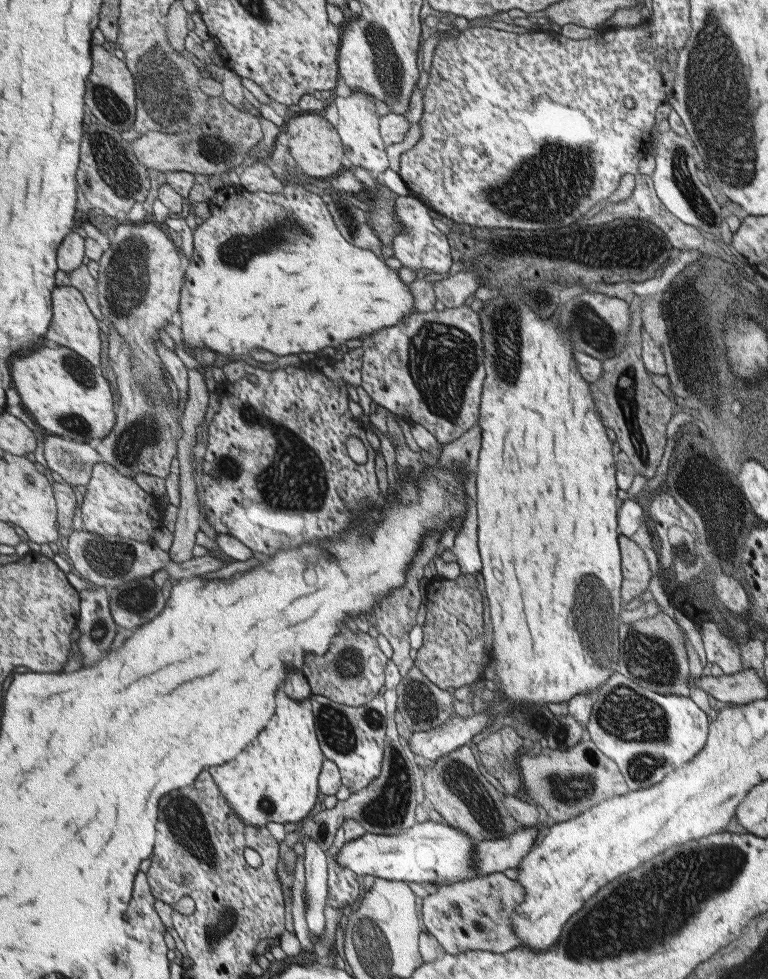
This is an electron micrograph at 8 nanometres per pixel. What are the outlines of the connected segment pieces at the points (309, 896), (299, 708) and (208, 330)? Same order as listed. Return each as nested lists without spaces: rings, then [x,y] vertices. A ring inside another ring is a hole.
[[[305,838],[309,853],[305,856],[306,870],[306,918],[310,931],[314,935],[323,935],[328,928],[326,920],[326,908],[329,905],[330,896],[330,871],[329,856],[321,853],[320,842],[314,838]]]
[[[284,687],[280,689],[279,694],[278,714],[272,720],[272,726],[268,726],[268,730],[264,730],[264,734],[260,736],[256,746],[250,746],[238,760],[232,760],[226,766],[216,766],[212,770],[212,774],[216,776],[216,782],[220,782],[220,788],[240,818],[257,827],[266,826],[269,822],[302,823],[316,813],[323,796],[320,777],[322,777],[327,756],[324,754],[317,731],[313,700],[311,697],[303,700],[292,698]]]
[[[291,181],[286,185],[284,192],[252,192],[248,190],[243,184],[240,185],[225,185],[219,189],[216,195],[210,199],[210,207],[212,209],[212,216],[206,221],[199,221],[198,227],[194,230],[195,251],[192,257],[193,262],[186,270],[187,278],[184,285],[181,312],[182,316],[182,331],[184,340],[191,348],[211,348],[216,352],[222,354],[236,354],[236,356],[248,356],[258,348],[270,350],[274,354],[280,356],[290,356],[290,354],[302,354],[302,352],[320,352],[324,348],[340,348],[342,344],[346,344],[348,340],[354,338],[364,338],[366,334],[372,334],[380,328],[386,326],[394,326],[414,312],[414,297],[410,292],[410,287],[406,286],[398,274],[394,270],[390,270],[378,256],[384,252],[384,246],[381,240],[377,237],[375,229],[369,225],[369,213],[360,210],[358,206],[354,206],[348,198],[340,196],[344,192],[332,190],[330,194],[324,194],[326,202],[332,206],[332,212],[336,216],[336,222],[340,224],[340,228],[334,222],[332,212],[328,210],[330,206],[324,202],[324,198],[320,194],[310,192],[308,188],[300,186],[300,182]]]

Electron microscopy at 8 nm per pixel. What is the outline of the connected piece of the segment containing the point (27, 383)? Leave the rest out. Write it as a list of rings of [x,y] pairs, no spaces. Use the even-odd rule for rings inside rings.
[[[42,348],[36,354],[16,360],[14,366],[16,374],[16,388],[20,390],[26,408],[36,416],[36,420],[48,428],[54,435],[73,439],[79,444],[85,444],[96,440],[104,439],[112,434],[115,429],[118,416],[116,416],[116,400],[114,400],[114,390],[110,386],[110,380],[104,376],[104,370],[88,362],[84,356],[71,348]]]

